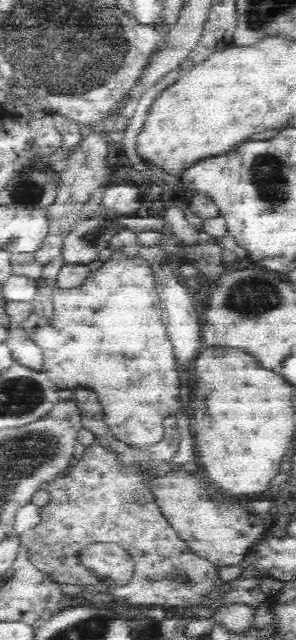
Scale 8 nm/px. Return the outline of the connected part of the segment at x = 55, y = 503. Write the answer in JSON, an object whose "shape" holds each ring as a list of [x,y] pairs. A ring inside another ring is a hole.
{"shape":[[[97,443],[86,448],[83,457],[74,460],[62,476],[46,483],[48,502],[39,508],[40,520],[35,527],[23,532],[19,538],[27,546],[31,564],[59,585],[92,585],[100,592],[116,596],[120,603],[138,608],[160,606],[163,608],[181,607],[181,609],[210,609],[214,613],[235,604],[257,608],[269,597],[260,588],[233,588],[231,583],[219,576],[219,568],[200,555],[195,555],[189,546],[179,538],[175,528],[163,515],[162,507],[154,494],[154,480],[157,477],[157,463],[133,462],[125,464],[117,452]],[[112,543],[120,545],[132,558],[134,571],[132,579],[123,585],[112,586],[87,568],[82,562],[85,547],[96,544]]]}

